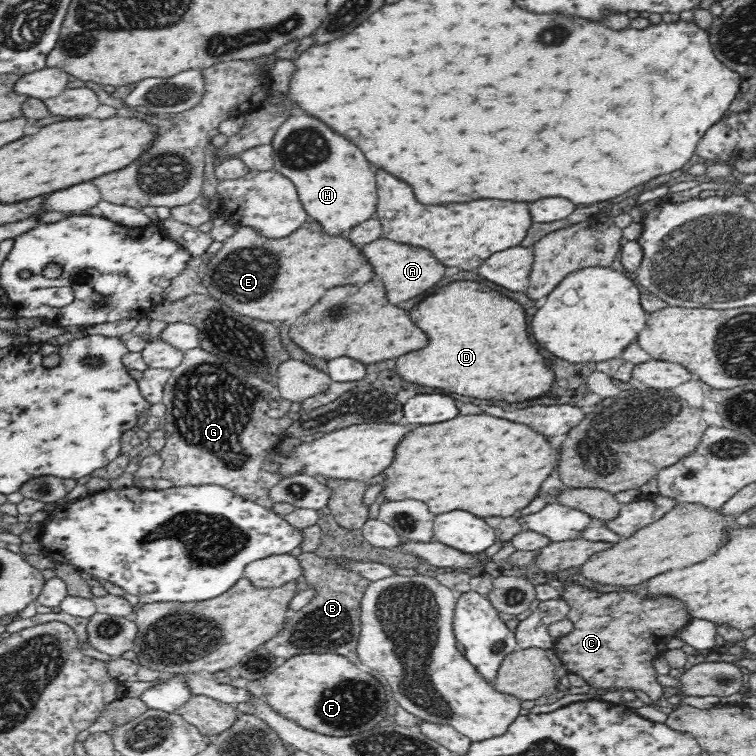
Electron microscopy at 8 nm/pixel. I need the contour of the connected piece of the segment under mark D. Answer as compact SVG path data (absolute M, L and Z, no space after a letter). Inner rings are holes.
M441 283L436 294L410 310L412 320L428 334L430 342L418 352L400 356L395 373L408 383L494 402L523 403L548 393L555 377L530 342L522 306L484 283L445 284L448 286Z

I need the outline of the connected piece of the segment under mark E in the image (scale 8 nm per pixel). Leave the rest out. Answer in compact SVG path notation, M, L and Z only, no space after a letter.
M314 220L306 221L296 232L293 232L290 236L281 239L266 239L262 237L260 233L256 232L256 229L252 227L238 227L235 232L223 241L222 247L212 256L207 266L202 267L201 280L199 288L204 288L206 295L212 297L212 299L220 302L220 305L228 306L234 313L238 315L246 316L254 320L262 320L262 322L274 322L274 320L290 320L290 318L298 318L300 314L304 314L312 304L316 304L322 294L330 288L336 288L336 286L346 286L346 284L356 284L356 286L362 286L368 281L372 281L374 276L374 270L372 265L368 264L368 260L364 259L364 255L360 253L358 248L354 247L355 244L350 242L346 236L328 236L320 231L320 223Z

